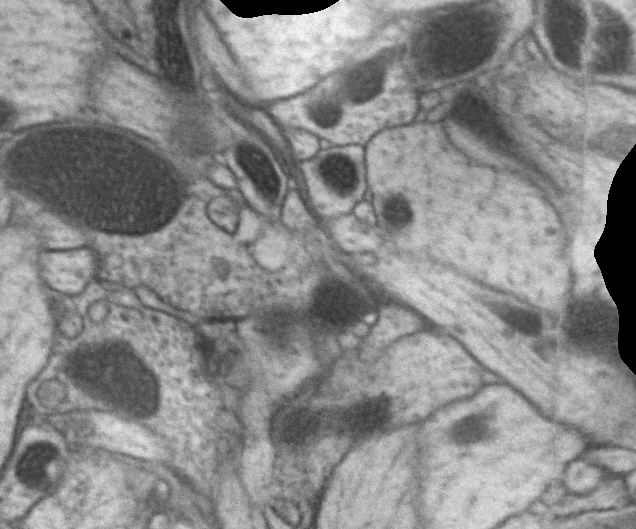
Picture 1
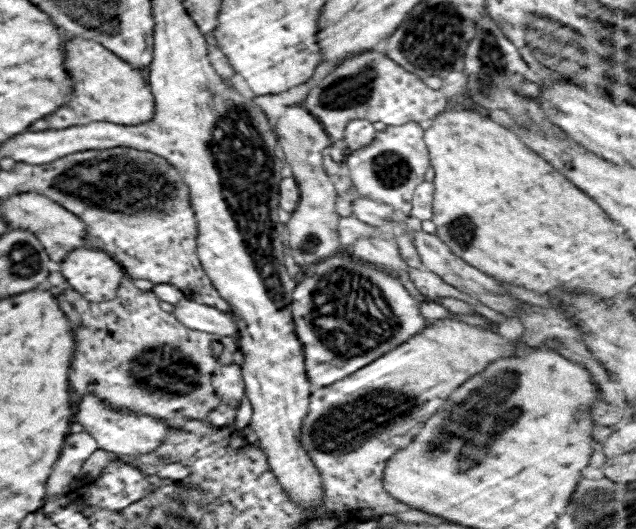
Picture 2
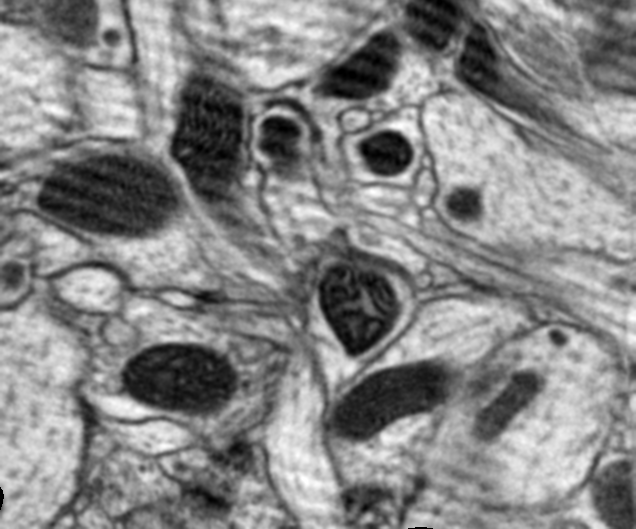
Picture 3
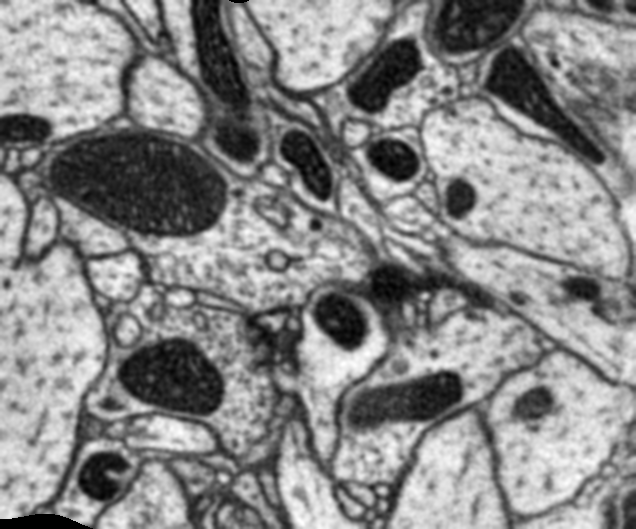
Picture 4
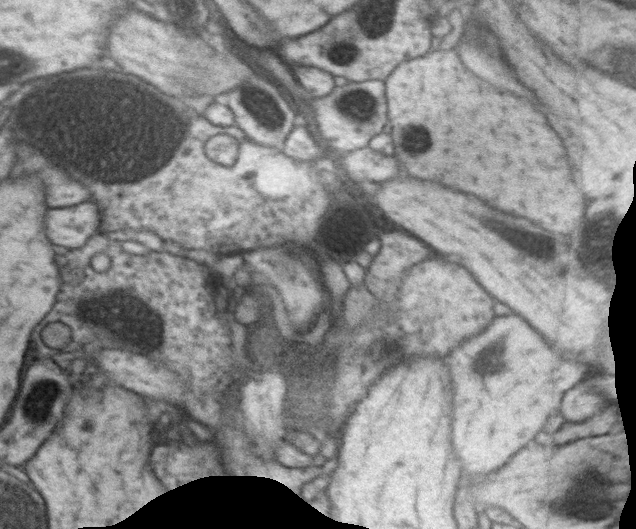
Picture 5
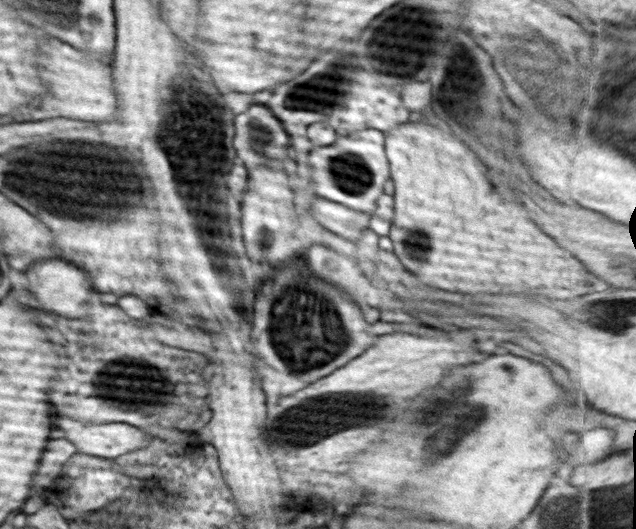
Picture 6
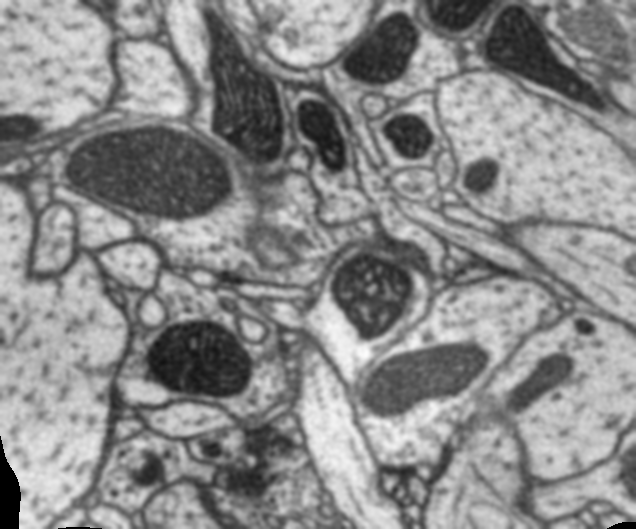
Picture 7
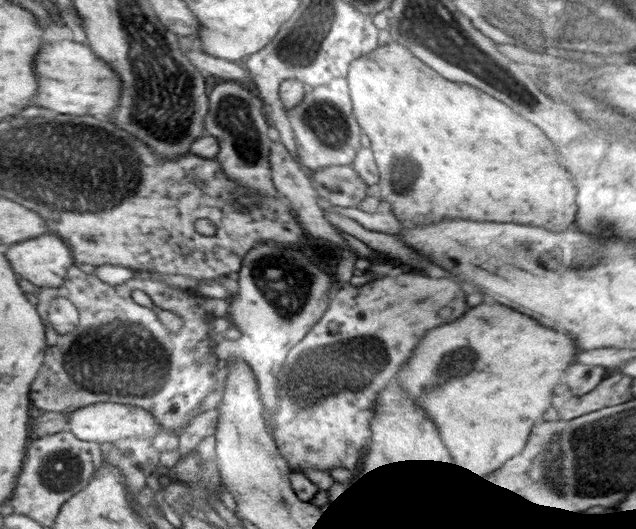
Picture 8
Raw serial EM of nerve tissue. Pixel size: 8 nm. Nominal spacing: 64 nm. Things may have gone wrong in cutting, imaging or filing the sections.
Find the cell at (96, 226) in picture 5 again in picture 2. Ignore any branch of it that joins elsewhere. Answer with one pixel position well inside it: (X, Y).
(93, 275)

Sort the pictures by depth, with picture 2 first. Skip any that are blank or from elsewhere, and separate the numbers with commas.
2, 6, 3, 7, 8, 4, 1, 5

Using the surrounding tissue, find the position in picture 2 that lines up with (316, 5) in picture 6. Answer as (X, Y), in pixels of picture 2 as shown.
(348, 0)

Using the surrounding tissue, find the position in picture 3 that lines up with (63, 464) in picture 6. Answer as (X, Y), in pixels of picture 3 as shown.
(104, 462)

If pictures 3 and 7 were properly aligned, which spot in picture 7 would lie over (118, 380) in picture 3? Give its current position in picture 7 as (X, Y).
(145, 362)

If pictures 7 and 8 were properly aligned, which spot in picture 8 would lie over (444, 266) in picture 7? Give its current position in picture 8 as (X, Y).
(352, 266)

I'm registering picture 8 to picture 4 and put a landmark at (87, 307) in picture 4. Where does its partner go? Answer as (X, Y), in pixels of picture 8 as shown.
(22, 297)

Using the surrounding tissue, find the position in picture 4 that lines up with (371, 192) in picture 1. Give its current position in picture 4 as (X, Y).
(432, 172)

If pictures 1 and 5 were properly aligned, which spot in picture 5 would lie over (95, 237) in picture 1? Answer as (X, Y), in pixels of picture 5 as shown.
(93, 191)

